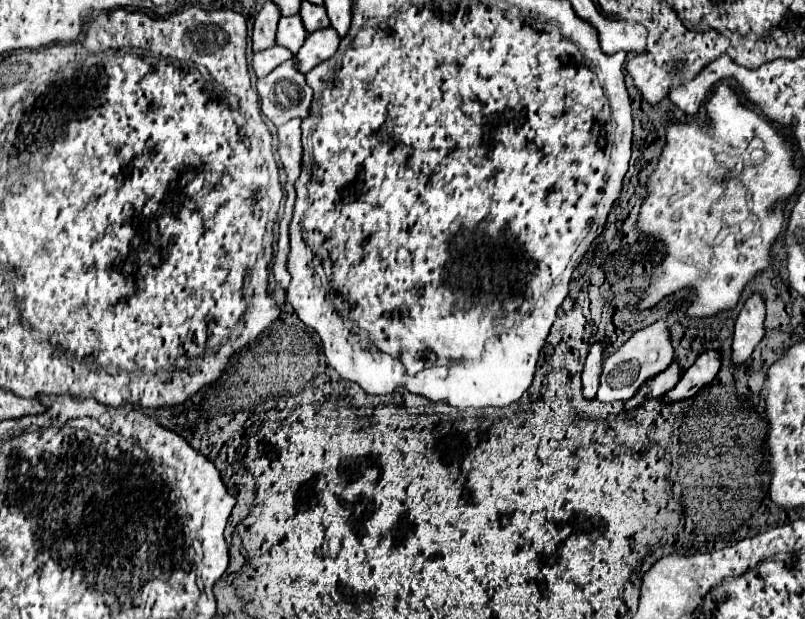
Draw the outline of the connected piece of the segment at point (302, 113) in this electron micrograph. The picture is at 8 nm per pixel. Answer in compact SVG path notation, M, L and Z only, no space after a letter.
M294 61L282 63L266 77L258 79L260 111L278 127L292 117L308 117L312 89L306 85L304 75L294 67Z

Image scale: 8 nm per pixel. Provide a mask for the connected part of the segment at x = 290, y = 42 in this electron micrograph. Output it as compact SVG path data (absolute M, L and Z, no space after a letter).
M290 15L290 17L282 17L280 23L278 23L278 33L276 33L276 45L282 45L286 47L288 51L296 53L304 39L306 39L306 31L304 31L304 25L300 23L300 17L298 15Z

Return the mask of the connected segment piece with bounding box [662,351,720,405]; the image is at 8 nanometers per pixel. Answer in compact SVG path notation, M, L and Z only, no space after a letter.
M718 351L702 353L696 359L696 363L680 377L680 383L676 383L676 387L672 391L668 391L668 395L662 397L662 401L668 405L668 403L676 403L676 401L684 401L684 399L692 397L700 387L708 385L716 377L718 367L720 367Z

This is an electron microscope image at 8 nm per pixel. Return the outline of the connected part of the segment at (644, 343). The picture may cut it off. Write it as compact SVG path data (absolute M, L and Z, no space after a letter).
M680 307L672 309L664 319L660 319L658 323L636 331L620 349L616 349L604 363L602 363L602 373L600 373L600 387L598 387L598 395L596 399L602 403L612 403L612 401L628 401L632 399L638 389L654 379L660 371L664 371L674 357L674 349L672 349L672 341L670 341L670 333L668 333L668 325L666 321L670 317L674 317L680 311Z

